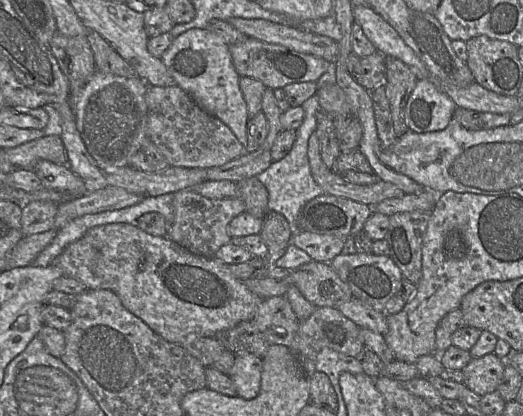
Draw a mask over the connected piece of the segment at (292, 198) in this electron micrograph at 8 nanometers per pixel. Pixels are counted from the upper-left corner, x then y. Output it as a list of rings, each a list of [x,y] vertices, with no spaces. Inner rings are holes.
[[[317,95],[306,100],[301,107],[305,116],[303,123],[297,129],[295,143],[290,152],[281,160],[273,162],[257,178],[266,187],[269,195],[269,211],[282,214],[288,221],[292,231],[297,232],[297,220],[302,208],[310,200],[323,195],[323,189],[314,180],[308,158],[308,142],[313,132],[316,131],[316,118],[320,110]]]

